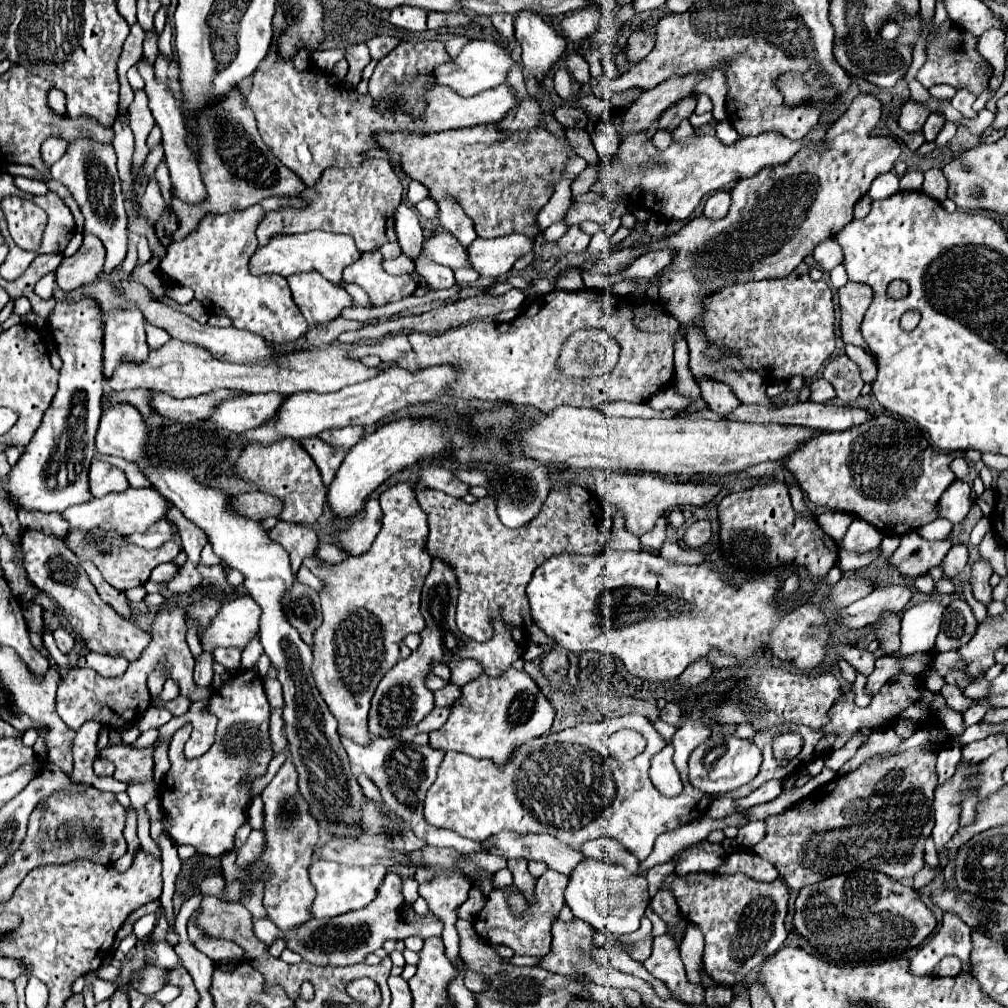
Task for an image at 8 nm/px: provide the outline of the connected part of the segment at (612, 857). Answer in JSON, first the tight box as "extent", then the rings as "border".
{"extent":[581,837,639,871],"border":[[[599,837],[593,841],[587,841],[581,847],[581,853],[593,859],[603,859],[607,863],[617,863],[627,867],[629,871],[639,871],[639,859],[625,847],[621,847],[621,843],[617,843],[615,839],[609,837]]]}

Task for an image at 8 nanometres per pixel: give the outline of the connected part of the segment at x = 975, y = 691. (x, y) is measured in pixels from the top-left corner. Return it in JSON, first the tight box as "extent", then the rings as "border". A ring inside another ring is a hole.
{"extent":[962,677,990,700],"border":[[[983,677],[978,678],[975,682],[970,684],[962,691],[963,695],[968,698],[971,698],[972,700],[986,697],[989,694],[990,684],[990,681],[985,681]]]}

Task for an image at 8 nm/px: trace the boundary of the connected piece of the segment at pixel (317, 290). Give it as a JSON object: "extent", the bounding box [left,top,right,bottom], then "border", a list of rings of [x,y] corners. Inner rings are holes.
{"extent":[287,275,351,327],"border":[[[291,275],[287,277],[287,283],[291,287],[295,303],[299,305],[303,317],[311,327],[339,317],[341,309],[351,305],[351,297],[341,287],[329,283],[323,275]]]}

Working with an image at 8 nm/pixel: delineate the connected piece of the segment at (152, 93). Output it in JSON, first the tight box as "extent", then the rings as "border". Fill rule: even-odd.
{"extent":[139,61,205,203],"border":[[[145,61],[139,65],[139,73],[141,77],[145,79],[145,93],[149,97],[149,109],[155,117],[155,123],[161,127],[163,131],[163,147],[165,147],[165,159],[167,159],[167,165],[169,165],[169,173],[171,173],[171,183],[173,183],[173,189],[177,193],[177,197],[185,203],[199,203],[205,199],[205,187],[203,187],[203,181],[201,181],[201,175],[199,175],[199,169],[197,169],[197,161],[193,159],[193,155],[189,155],[189,147],[185,143],[185,135],[187,135],[187,129],[185,129],[185,123],[183,123],[183,115],[177,107],[177,101],[171,93],[171,89],[167,85],[161,85],[153,79],[153,67],[147,65]]]}

